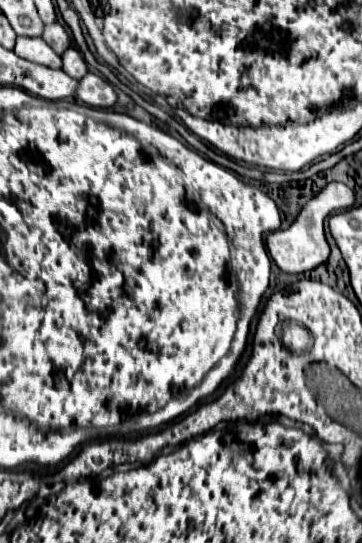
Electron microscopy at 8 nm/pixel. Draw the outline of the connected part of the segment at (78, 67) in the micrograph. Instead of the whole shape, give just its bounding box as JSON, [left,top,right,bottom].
[61,49,89,79]

